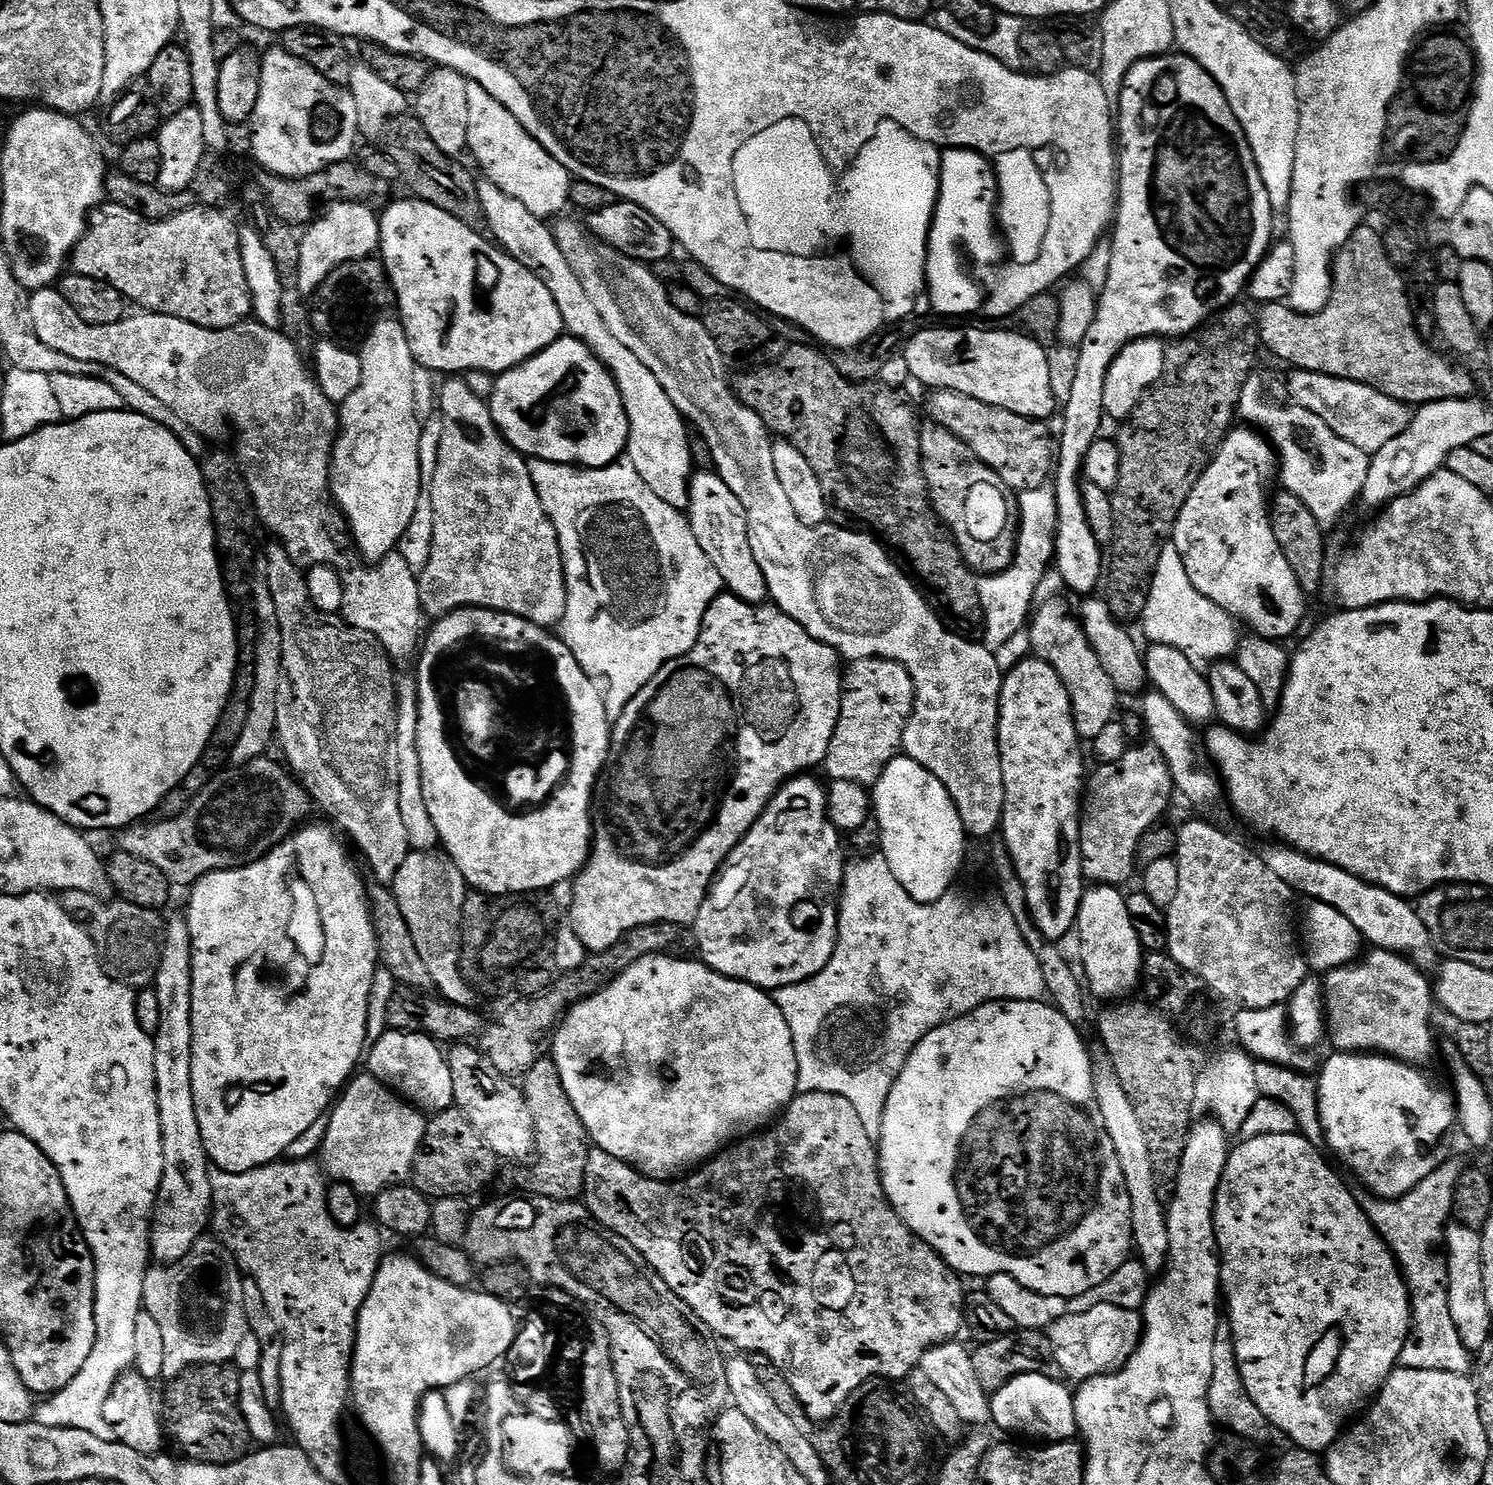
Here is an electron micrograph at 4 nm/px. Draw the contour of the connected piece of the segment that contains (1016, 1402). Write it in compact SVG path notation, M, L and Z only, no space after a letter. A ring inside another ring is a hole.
M1031 1372L1025 1376L1006 1382L991 1393L991 1423L997 1424L1004 1432L1017 1432L1020 1436L1037 1436L1040 1442L1070 1440L1077 1435L1076 1415L1074 1414L1074 1392L1067 1383L1059 1384L1051 1380L1051 1375Z

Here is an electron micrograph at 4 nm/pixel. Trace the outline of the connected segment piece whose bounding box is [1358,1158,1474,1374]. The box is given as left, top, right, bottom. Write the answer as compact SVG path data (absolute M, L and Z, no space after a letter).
M1453 1158L1445 1159L1434 1174L1430 1174L1414 1190L1407 1192L1399 1200L1382 1200L1364 1190L1358 1199L1368 1220L1376 1227L1376 1233L1388 1244L1388 1249L1396 1256L1396 1262L1404 1274L1408 1284L1408 1294L1412 1297L1412 1330L1406 1346L1400 1355L1399 1367L1414 1370L1442 1370L1450 1374L1468 1374L1473 1370L1473 1353L1458 1338L1458 1330L1454 1326L1454 1318L1450 1318L1450 1298L1448 1297L1448 1257L1444 1247L1444 1234L1452 1216L1454 1190L1458 1186L1458 1178L1463 1174L1465 1165Z

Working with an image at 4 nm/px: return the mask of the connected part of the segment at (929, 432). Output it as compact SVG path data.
M928 422L921 427L920 453L932 509L952 531L964 561L973 572L984 576L1006 571L1016 557L1016 536L1020 532L1020 510L1012 489L976 457L962 438L941 424Z

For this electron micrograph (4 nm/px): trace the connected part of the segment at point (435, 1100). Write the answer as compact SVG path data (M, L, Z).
M389 1030L382 1034L382 1038L378 1038L378 1046L367 1049L366 1064L367 1060L367 1075L381 1080L397 1096L425 1114L445 1112L456 1103L454 1078L450 1078L445 1049L430 1036L423 1036L420 1032Z

